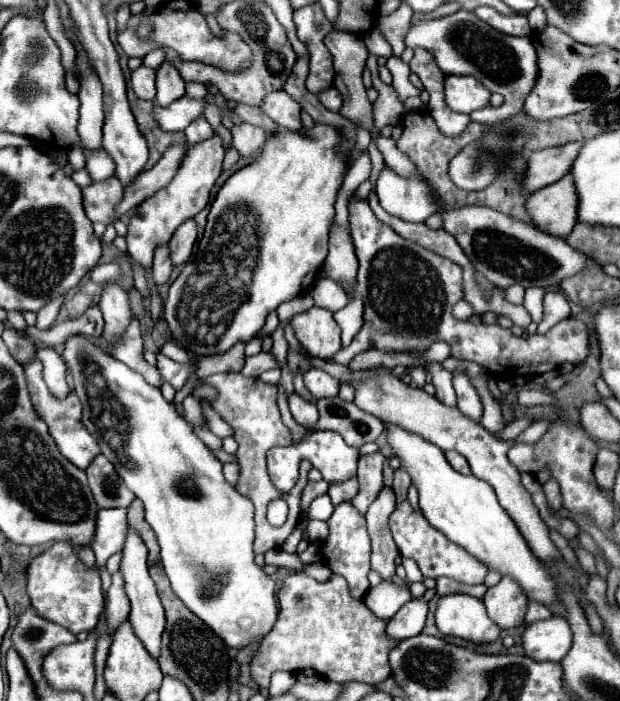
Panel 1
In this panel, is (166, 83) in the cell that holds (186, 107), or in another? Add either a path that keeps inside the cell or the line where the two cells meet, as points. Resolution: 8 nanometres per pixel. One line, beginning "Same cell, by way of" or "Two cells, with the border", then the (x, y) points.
Two cells, with the border (154, 104), (160, 105), (161, 107), (168, 107), (170, 104), (173, 104), (177, 99), (180, 99), (181, 97), (184, 97), (186, 95)

